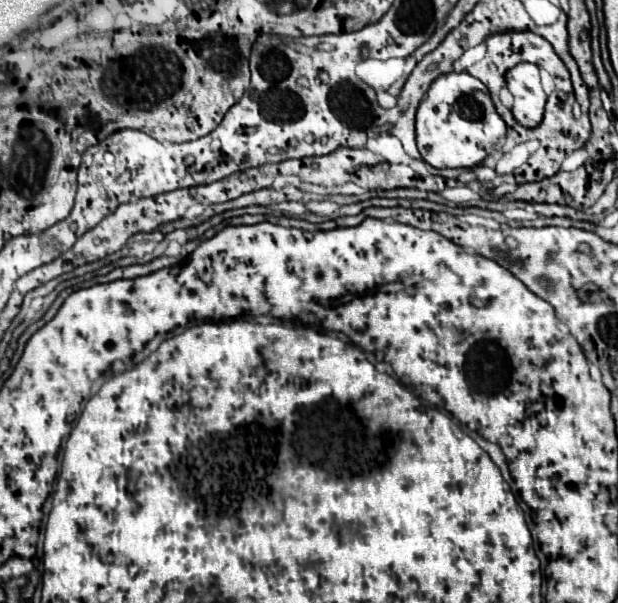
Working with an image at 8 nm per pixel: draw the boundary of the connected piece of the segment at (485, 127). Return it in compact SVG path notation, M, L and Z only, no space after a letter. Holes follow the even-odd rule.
M449 72L449 74L443 74L439 80L435 80L417 110L417 146L423 160L433 168L473 168L489 156L491 148L499 142L499 138L505 136L505 132L507 132L505 122L497 114L487 86L467 72ZM455 94L459 96L459 104L461 104L459 106L461 118L467 118L467 128L475 128L475 130L451 130L451 102L457 102Z

